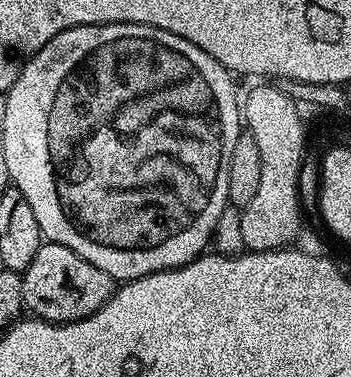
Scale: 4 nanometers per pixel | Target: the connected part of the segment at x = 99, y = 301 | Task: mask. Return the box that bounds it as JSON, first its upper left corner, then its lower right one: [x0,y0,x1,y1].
[22,242,116,324]

